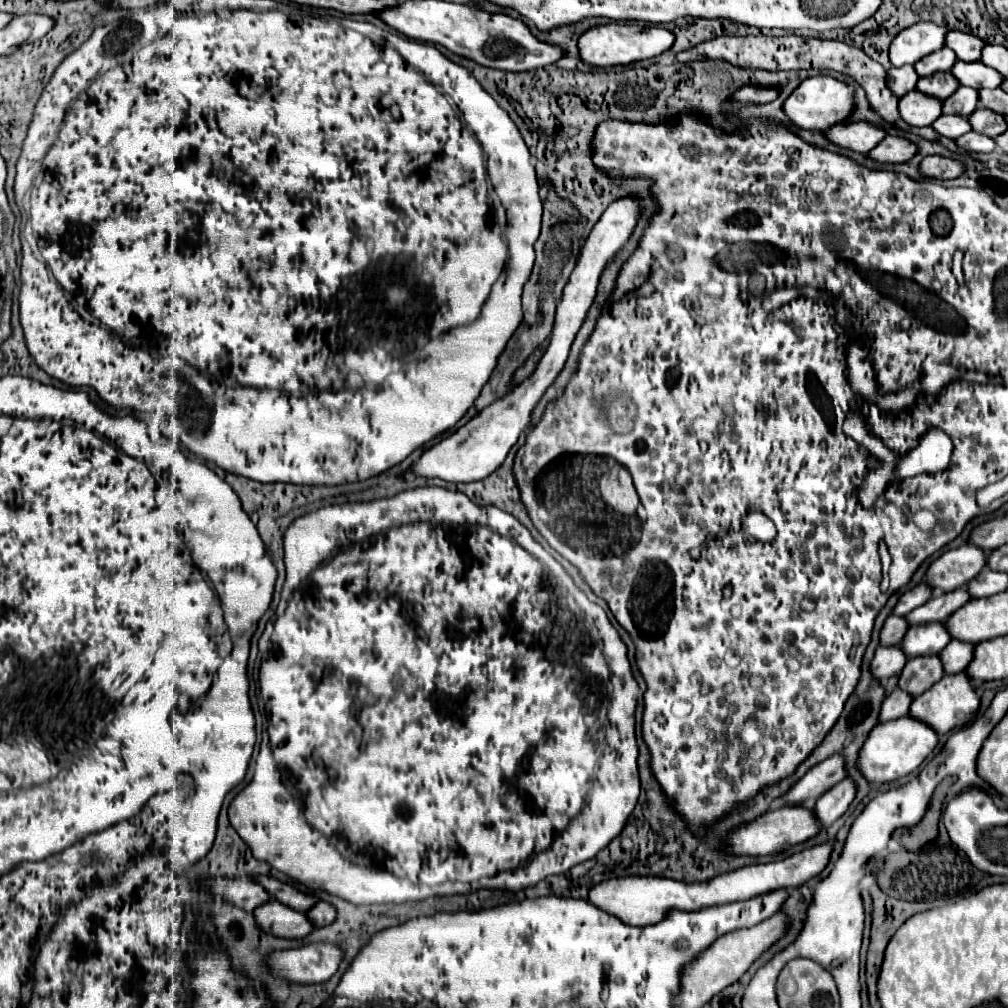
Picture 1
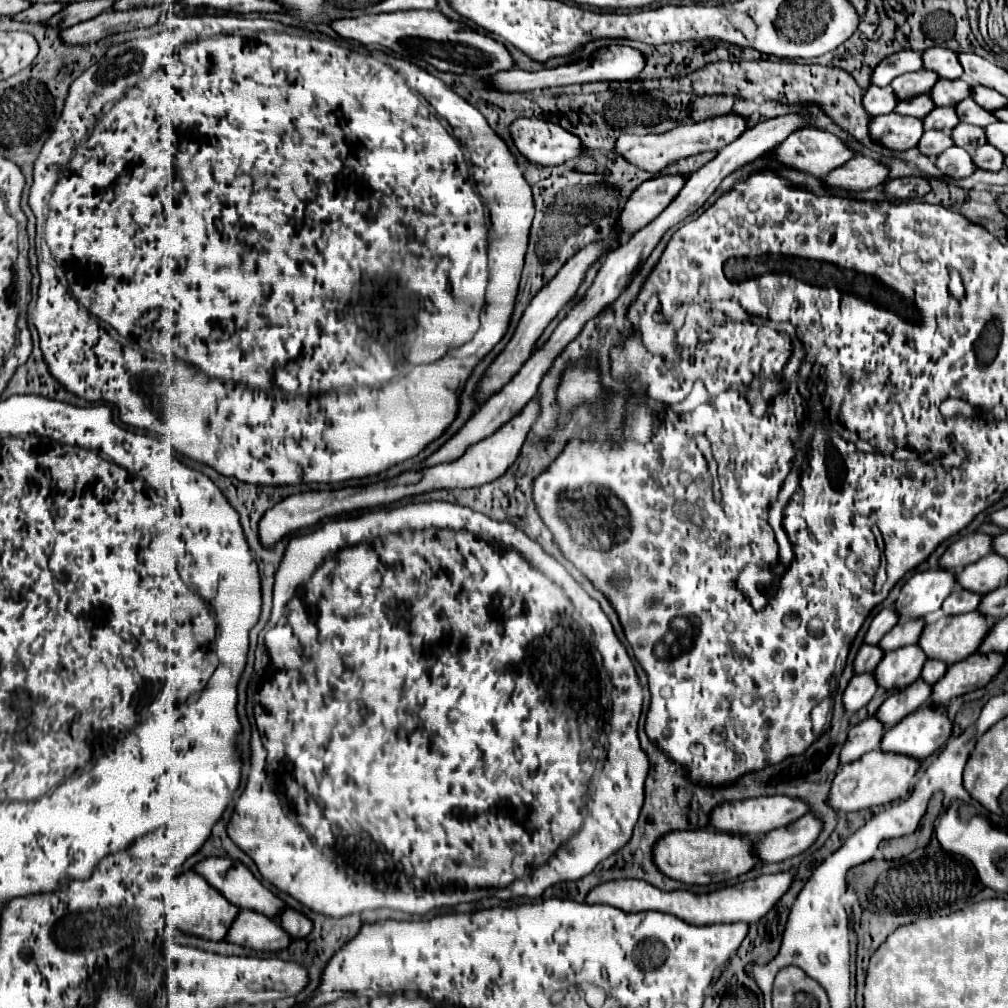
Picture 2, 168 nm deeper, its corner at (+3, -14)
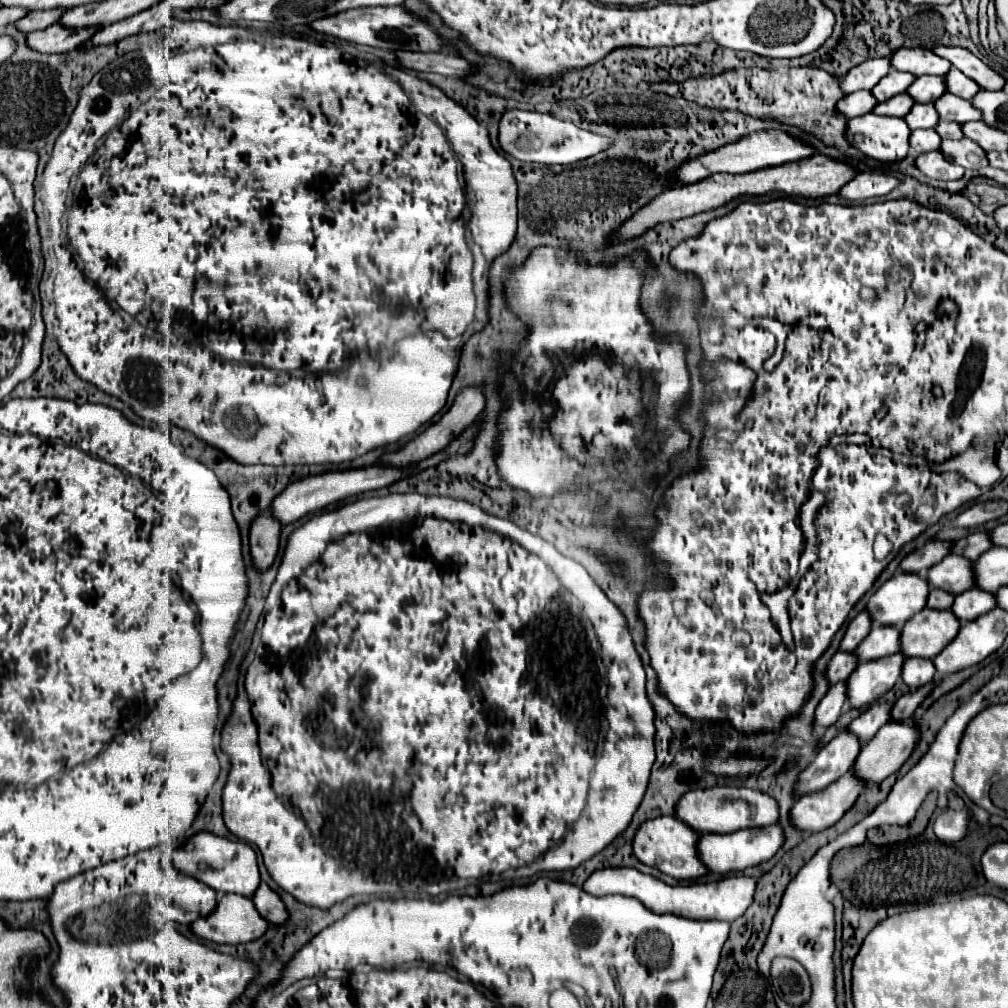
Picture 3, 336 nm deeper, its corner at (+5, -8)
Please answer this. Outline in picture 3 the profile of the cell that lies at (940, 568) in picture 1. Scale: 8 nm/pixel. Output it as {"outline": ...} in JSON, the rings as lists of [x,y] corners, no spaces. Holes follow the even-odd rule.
{"outline":[[[896,572],[872,594],[868,612],[876,622],[902,628],[916,612],[924,610],[928,592],[926,578],[914,572]]]}

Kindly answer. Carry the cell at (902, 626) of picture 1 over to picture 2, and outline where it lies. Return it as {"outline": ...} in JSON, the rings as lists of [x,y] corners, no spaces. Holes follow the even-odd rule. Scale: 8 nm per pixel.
{"outline":[[[862,644],[856,658],[854,658],[854,672],[856,674],[864,674],[864,672],[870,672],[878,666],[880,658],[884,656],[884,652],[878,648],[878,646],[866,646]]]}

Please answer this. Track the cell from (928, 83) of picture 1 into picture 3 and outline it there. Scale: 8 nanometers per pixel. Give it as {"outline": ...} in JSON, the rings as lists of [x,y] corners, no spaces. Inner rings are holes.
{"outline":[[[908,92],[900,94],[900,96],[892,96],[886,102],[880,102],[872,112],[874,114],[882,114],[882,116],[900,116],[904,118],[910,110],[912,110],[912,96],[908,96]]]}

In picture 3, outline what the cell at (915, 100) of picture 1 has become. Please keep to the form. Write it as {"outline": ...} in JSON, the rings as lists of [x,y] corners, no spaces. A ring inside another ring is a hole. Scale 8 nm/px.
{"outline":[[[872,112],[848,120],[848,142],[866,156],[880,162],[898,162],[906,158],[912,130],[902,118],[876,116]]]}

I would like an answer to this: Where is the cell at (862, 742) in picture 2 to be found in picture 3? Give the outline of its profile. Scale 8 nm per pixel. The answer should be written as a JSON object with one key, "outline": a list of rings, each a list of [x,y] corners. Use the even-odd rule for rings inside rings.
{"outline":[[[844,730],[836,738],[832,738],[816,756],[816,760],[800,774],[796,794],[804,796],[808,792],[816,792],[838,780],[840,776],[848,774],[854,764],[856,756],[860,754],[864,742],[852,734],[850,730]]]}

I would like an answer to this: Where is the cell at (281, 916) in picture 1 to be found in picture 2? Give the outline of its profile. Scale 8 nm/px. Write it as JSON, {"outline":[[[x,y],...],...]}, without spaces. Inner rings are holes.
{"outline":[[[240,910],[224,940],[252,950],[274,952],[286,948],[292,938],[278,926],[276,920],[254,910]]]}

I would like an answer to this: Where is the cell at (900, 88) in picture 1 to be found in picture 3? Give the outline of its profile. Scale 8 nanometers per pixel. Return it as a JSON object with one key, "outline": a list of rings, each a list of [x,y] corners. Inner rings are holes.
{"outline":[[[860,90],[860,92],[854,92],[854,94],[844,96],[838,102],[838,110],[844,116],[848,116],[848,118],[856,118],[856,116],[862,116],[862,114],[872,112],[872,108],[876,104],[878,104],[878,100],[872,96],[870,90]]]}

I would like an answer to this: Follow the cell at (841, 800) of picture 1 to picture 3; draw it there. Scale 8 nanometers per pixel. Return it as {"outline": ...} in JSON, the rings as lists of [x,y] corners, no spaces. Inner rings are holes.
{"outline":[[[772,824],[764,828],[744,828],[732,834],[704,834],[700,836],[698,852],[700,860],[710,868],[710,872],[734,872],[770,860],[782,848],[782,844],[784,832],[778,824]]]}

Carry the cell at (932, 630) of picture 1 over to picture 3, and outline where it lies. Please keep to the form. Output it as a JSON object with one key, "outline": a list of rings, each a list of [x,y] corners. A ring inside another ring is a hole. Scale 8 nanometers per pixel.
{"outline":[[[902,652],[884,656],[884,660],[860,662],[848,678],[848,702],[852,708],[866,708],[880,700],[898,680],[904,666]]]}

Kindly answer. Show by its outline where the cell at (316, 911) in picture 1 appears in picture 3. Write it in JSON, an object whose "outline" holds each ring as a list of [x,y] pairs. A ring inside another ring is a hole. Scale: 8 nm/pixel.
{"outline":[[[264,882],[260,884],[252,902],[258,908],[258,912],[264,916],[264,920],[268,920],[270,924],[284,924],[284,920],[288,920],[288,910],[282,898],[274,890],[270,890],[268,884]]]}

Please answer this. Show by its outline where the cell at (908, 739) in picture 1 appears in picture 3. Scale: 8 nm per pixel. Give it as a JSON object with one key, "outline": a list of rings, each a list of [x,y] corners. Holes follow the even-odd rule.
{"outline":[[[854,774],[842,776],[820,792],[800,796],[792,808],[792,822],[804,832],[822,832],[836,824],[854,806],[866,784]]]}

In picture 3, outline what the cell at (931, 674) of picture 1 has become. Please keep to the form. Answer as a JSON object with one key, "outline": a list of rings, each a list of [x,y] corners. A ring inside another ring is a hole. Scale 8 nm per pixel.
{"outline":[[[874,702],[872,706],[868,706],[850,726],[848,730],[852,730],[856,736],[860,736],[860,740],[868,742],[870,738],[874,738],[874,734],[890,722],[888,712],[892,712],[892,702]]]}

